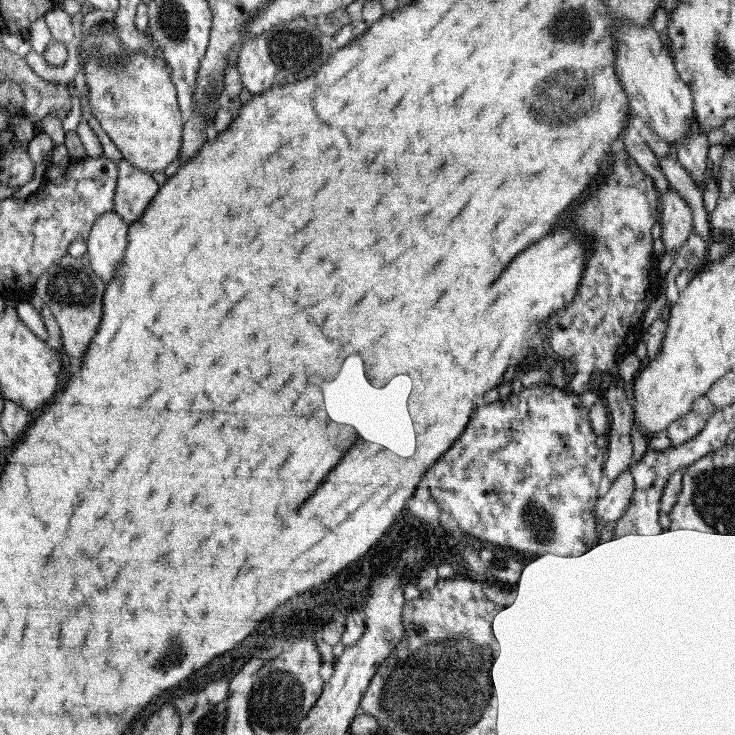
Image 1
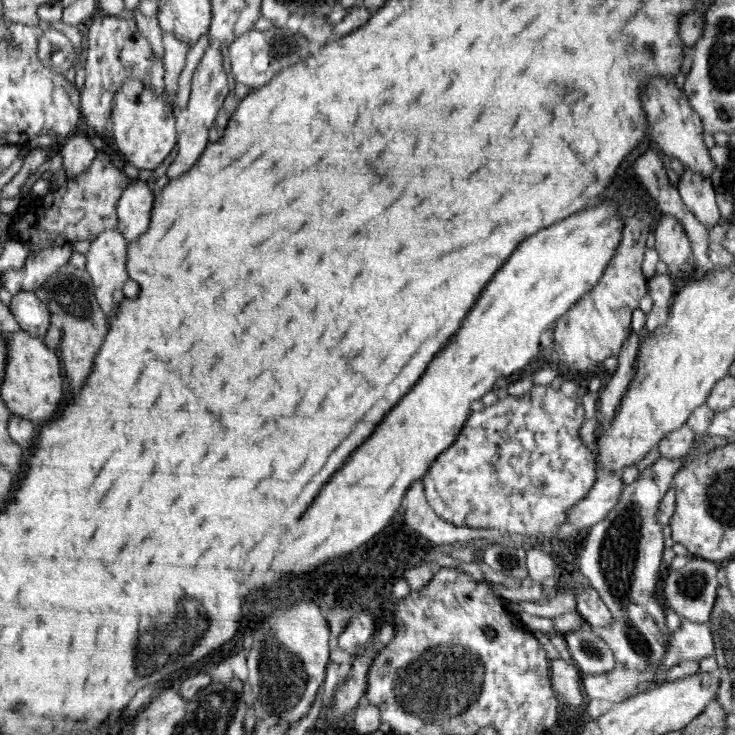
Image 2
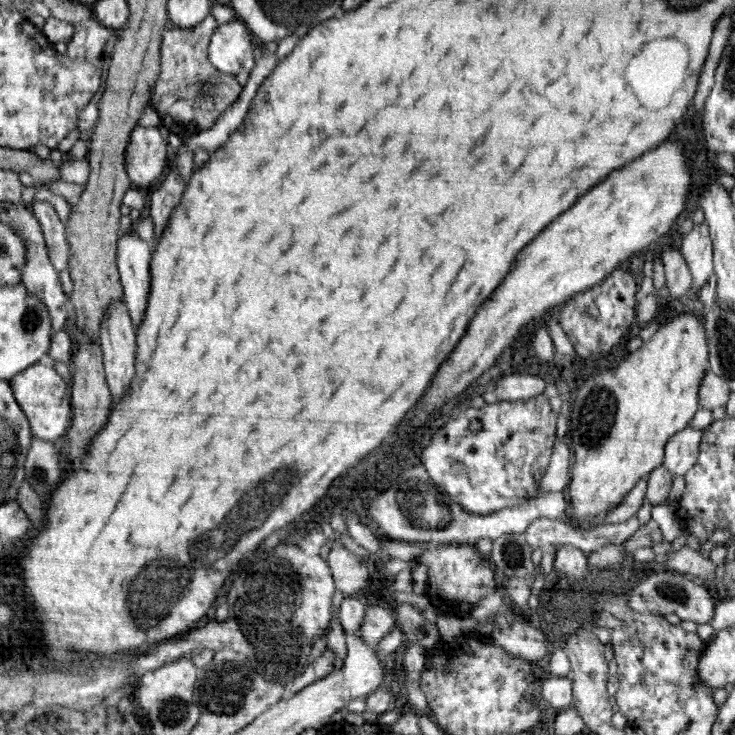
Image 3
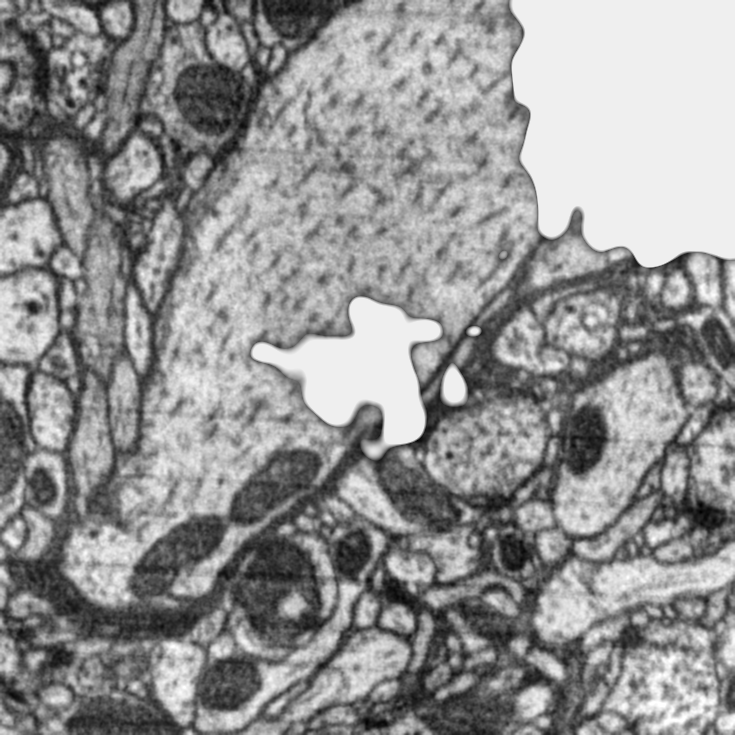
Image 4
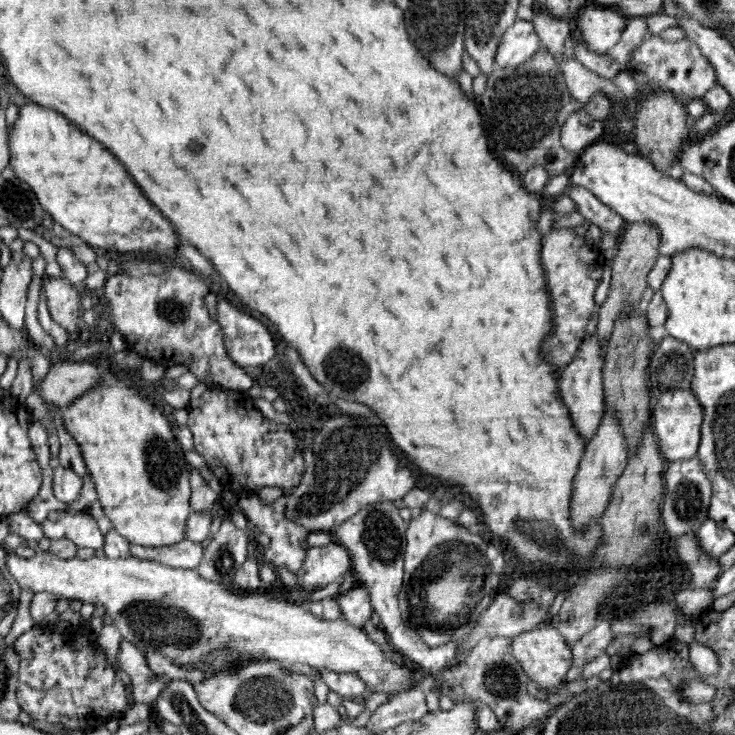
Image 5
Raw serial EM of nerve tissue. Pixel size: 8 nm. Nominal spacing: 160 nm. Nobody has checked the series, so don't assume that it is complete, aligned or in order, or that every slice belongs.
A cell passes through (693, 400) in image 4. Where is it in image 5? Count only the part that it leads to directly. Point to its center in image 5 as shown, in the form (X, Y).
(66, 381)

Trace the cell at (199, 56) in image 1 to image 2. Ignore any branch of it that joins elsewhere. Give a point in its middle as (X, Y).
(184, 9)

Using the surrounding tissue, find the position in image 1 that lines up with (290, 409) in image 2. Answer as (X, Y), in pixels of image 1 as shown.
(290, 409)

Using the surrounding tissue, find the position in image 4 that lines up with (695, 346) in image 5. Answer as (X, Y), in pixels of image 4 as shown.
(39, 346)

